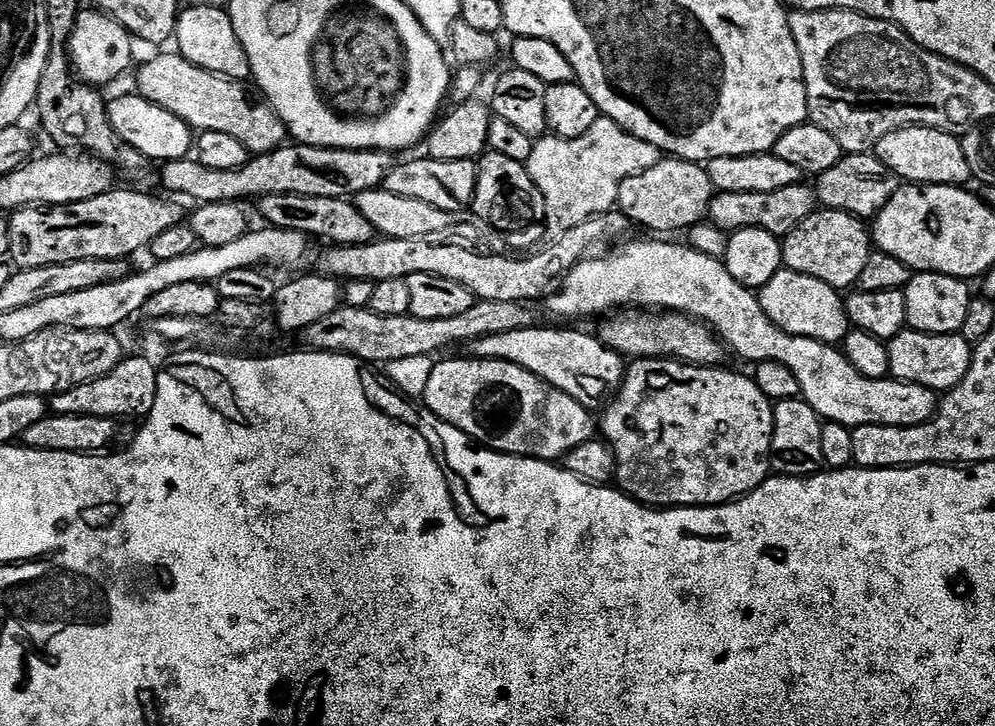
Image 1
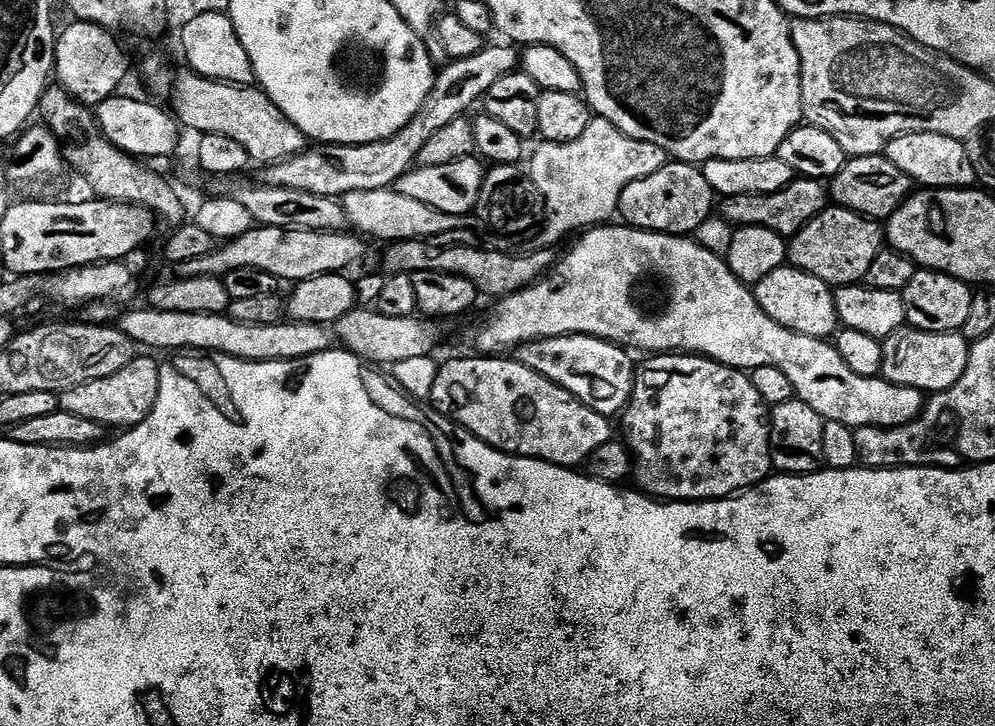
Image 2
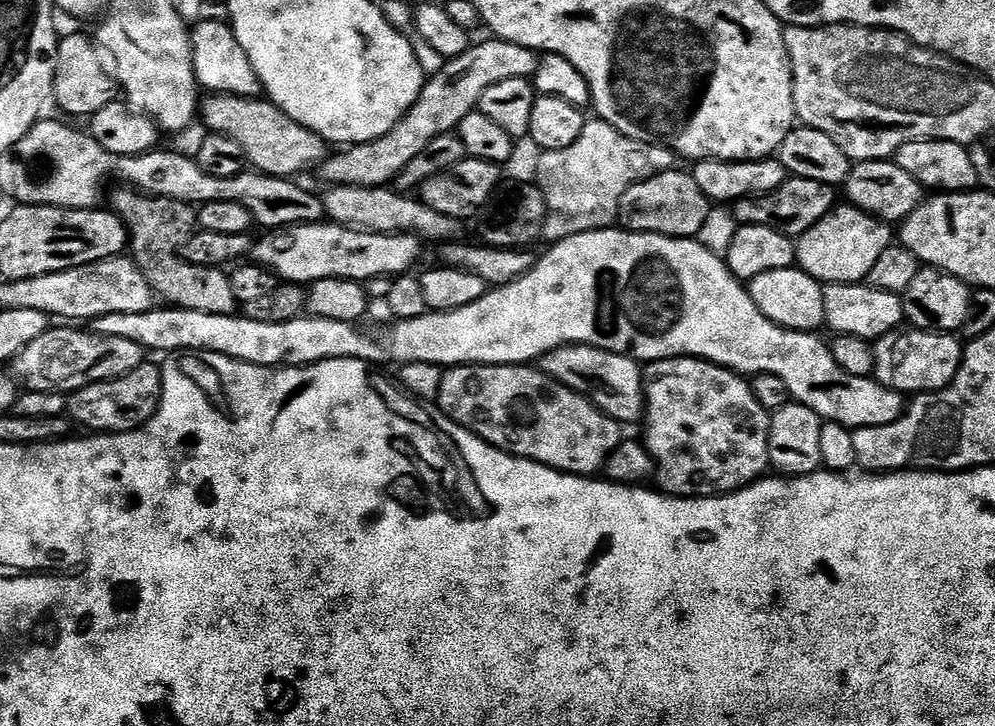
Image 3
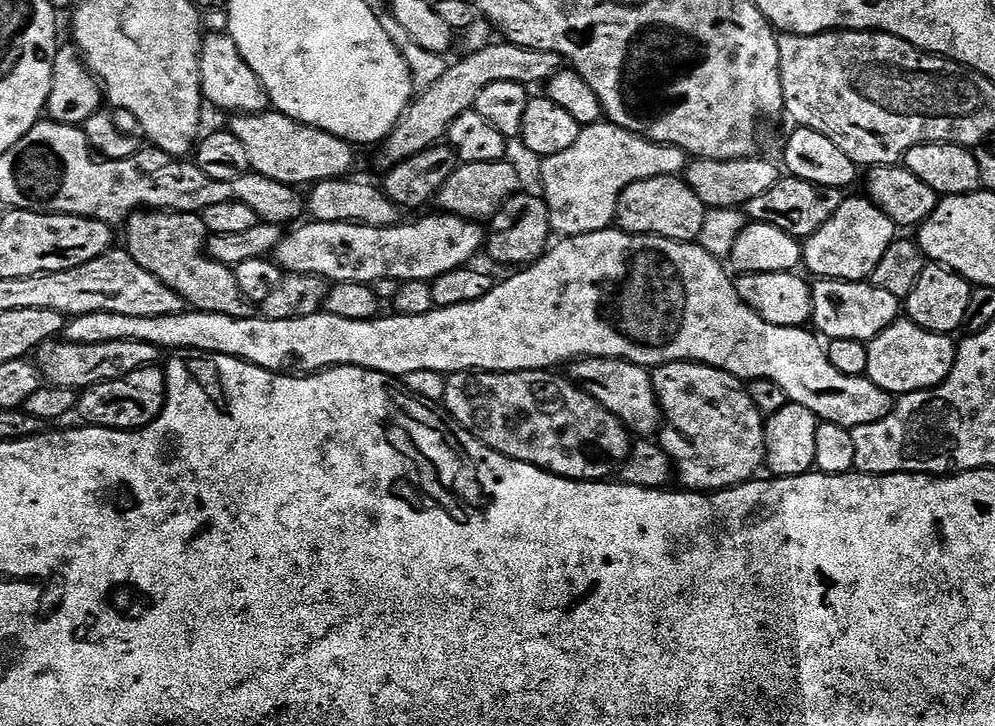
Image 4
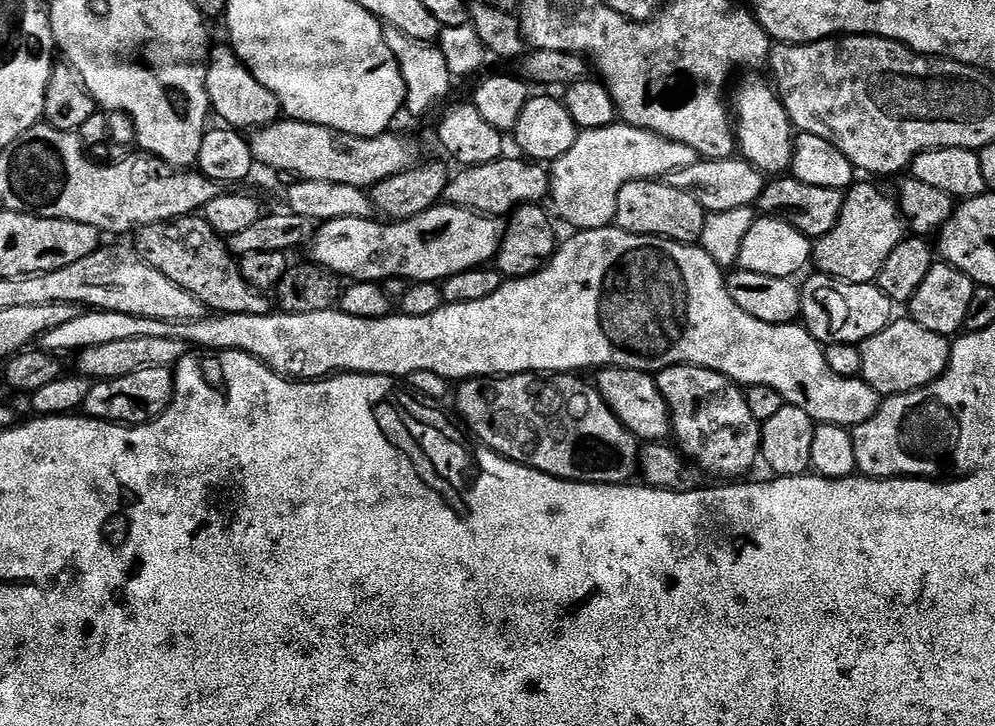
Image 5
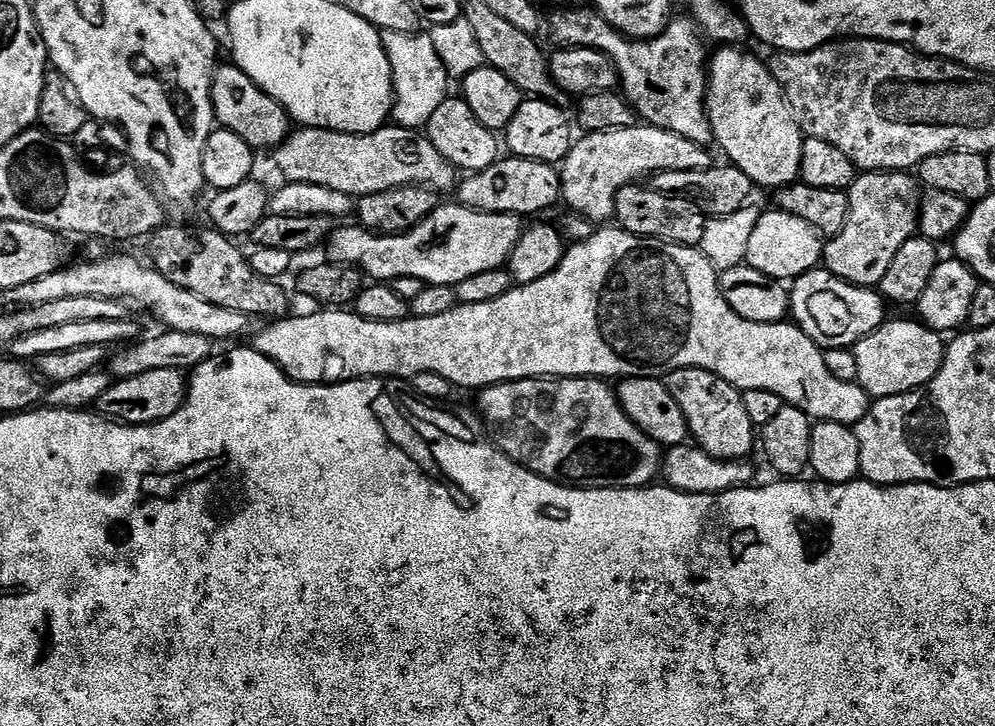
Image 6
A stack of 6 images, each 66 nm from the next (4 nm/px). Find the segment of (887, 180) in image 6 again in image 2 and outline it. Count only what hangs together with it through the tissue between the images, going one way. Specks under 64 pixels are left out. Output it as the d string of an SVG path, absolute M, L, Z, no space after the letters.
M830 206L818 218L814 218L803 230L791 237L788 244L787 263L791 267L802 270L806 274L814 274L814 278L822 278L833 289L844 288L847 284L860 284L866 278L866 270L874 263L874 258L883 252L886 247L886 232L877 221L867 220L865 216L858 215L845 208Z

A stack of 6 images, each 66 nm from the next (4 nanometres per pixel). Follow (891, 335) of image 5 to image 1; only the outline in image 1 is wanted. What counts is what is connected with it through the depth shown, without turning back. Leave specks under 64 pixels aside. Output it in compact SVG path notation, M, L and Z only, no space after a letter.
M905 330L899 332L894 339L887 341L887 345L890 354L891 379L933 388L938 394L944 394L956 388L958 382L962 382L966 378L972 365L973 345L968 344L966 338L959 334L926 334L925 332Z

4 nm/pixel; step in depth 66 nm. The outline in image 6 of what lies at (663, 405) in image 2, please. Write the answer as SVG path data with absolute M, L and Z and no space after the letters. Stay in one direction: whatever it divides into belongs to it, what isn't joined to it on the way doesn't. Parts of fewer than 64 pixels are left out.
M701 368L674 370L667 373L666 383L670 394L674 394L674 402L678 402L682 414L686 414L696 447L719 460L742 460L749 455L752 443L755 440L757 443L758 432L750 422L750 414L746 414L746 406L742 406L741 389Z

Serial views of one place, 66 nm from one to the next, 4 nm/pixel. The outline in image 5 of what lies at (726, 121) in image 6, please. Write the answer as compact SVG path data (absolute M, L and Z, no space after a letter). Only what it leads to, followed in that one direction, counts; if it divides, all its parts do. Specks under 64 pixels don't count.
M754 74L746 79L736 92L734 104L734 131L743 159L750 161L761 172L776 176L791 167L794 129L785 106L776 90Z

